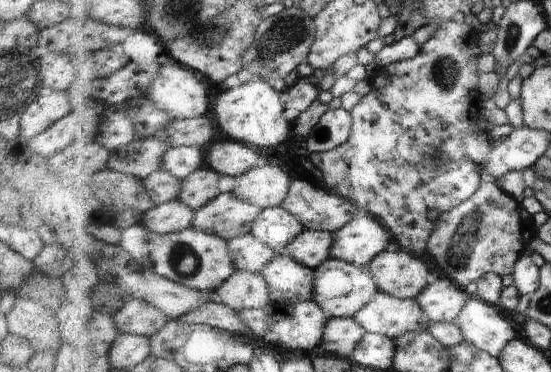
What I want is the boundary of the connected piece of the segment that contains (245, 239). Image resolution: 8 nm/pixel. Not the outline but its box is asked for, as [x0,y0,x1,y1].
[230,233,277,273]

